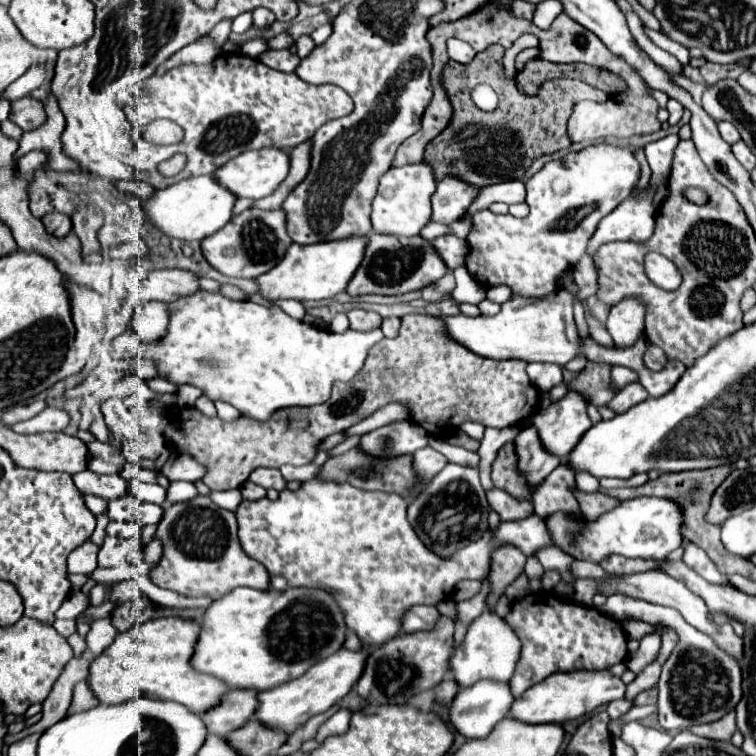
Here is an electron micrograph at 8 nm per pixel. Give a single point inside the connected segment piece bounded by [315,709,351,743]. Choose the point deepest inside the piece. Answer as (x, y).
(339, 723)

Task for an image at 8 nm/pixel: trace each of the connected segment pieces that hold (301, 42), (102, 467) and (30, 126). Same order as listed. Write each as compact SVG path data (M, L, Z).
M303 35L303 37L297 39L297 55L299 55L301 59L307 57L313 49L315 49L315 43L313 43L313 39L311 39L309 35Z
M91 441L87 443L87 449L89 449L89 459L87 459L89 471L113 475L123 467L123 457L115 447L99 441Z
M23 97L23 99L17 99L17 101L11 103L9 119L15 125L19 125L23 129L23 133L27 133L27 131L33 131L33 129L41 127L45 123L47 115L45 115L45 109L43 109L41 101L31 99L31 97Z

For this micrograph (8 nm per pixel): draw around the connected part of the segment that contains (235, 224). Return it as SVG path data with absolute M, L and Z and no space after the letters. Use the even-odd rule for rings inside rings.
M251 207L251 209L235 215L221 231L203 239L201 241L203 255L223 275L255 279L255 277L267 273L269 269L273 269L283 259L287 247L293 243L287 233L285 221L287 221L287 217L285 217L283 209L263 211L257 207ZM273 247L275 247L275 255L273 255Z

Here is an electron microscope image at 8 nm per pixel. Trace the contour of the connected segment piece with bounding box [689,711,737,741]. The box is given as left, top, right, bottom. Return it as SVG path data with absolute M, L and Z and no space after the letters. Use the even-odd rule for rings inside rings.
M735 711L721 717L719 721L713 721L713 723L707 723L707 725L693 725L689 731L699 735L699 737L707 737L707 739L715 739L715 741L729 741L731 735L737 731Z

